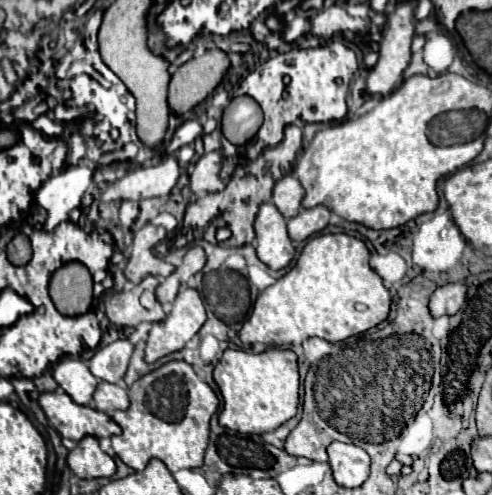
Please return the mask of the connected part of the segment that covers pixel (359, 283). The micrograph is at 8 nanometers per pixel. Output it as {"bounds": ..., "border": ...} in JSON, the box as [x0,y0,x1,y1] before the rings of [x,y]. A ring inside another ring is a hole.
{"bounds":[239,234,392,366],"border":[[[320,234],[308,240],[296,266],[256,298],[250,318],[239,331],[242,344],[254,353],[261,353],[274,344],[302,344],[309,338],[303,349],[312,366],[332,352],[329,342],[346,340],[380,324],[388,318],[392,296],[368,260],[366,244],[354,236]]]}

